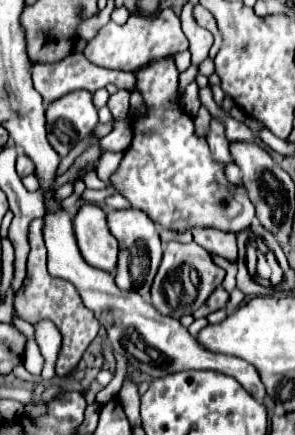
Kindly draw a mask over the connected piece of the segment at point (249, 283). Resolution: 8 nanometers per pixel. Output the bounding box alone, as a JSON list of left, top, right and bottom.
[237,250,271,296]

